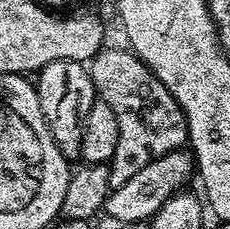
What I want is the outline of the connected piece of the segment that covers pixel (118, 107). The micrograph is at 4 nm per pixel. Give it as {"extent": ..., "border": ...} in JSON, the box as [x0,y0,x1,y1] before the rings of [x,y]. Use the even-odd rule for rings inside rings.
{"extent":[88,47,189,190],"border":[[[102,47],[88,62],[89,77],[100,100],[106,101],[115,111],[119,123],[119,144],[115,155],[107,162],[111,171],[110,190],[123,187],[147,163],[182,148],[189,140],[187,119],[171,91],[159,83],[159,79],[142,63],[136,53],[128,48]]]}

